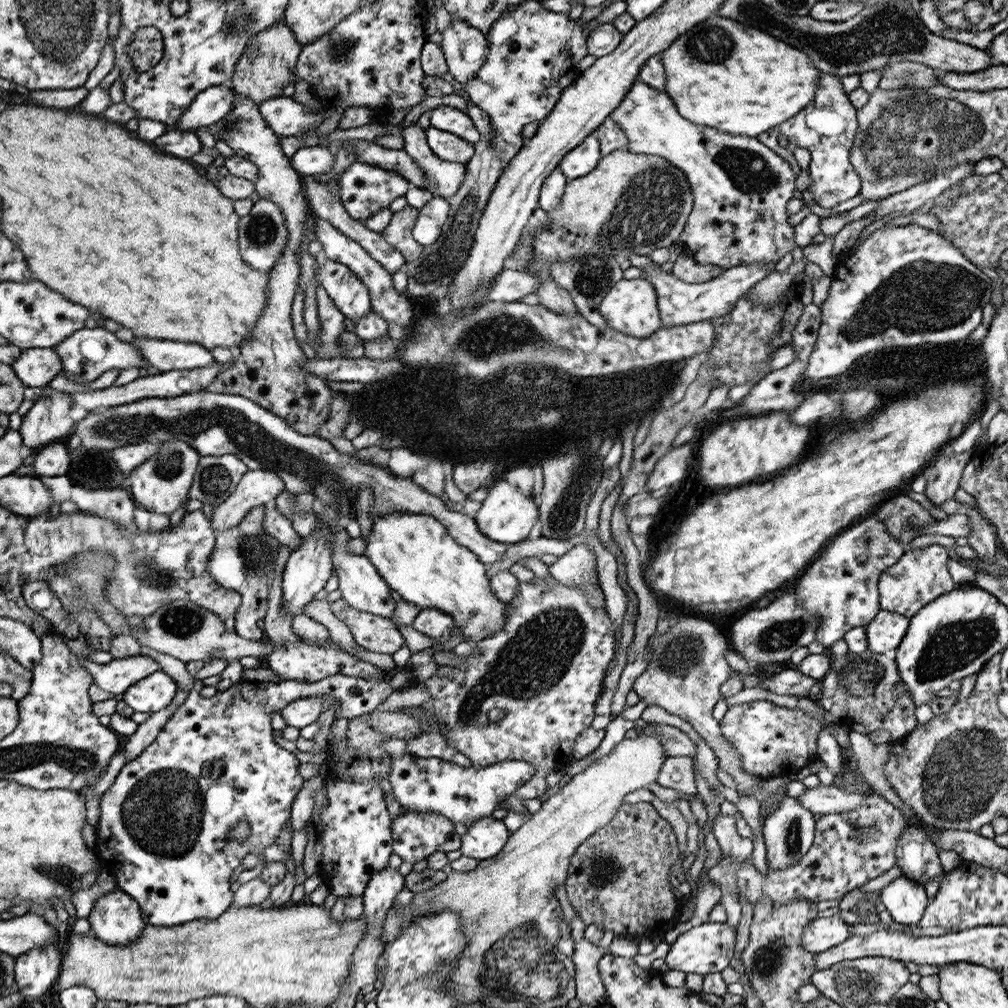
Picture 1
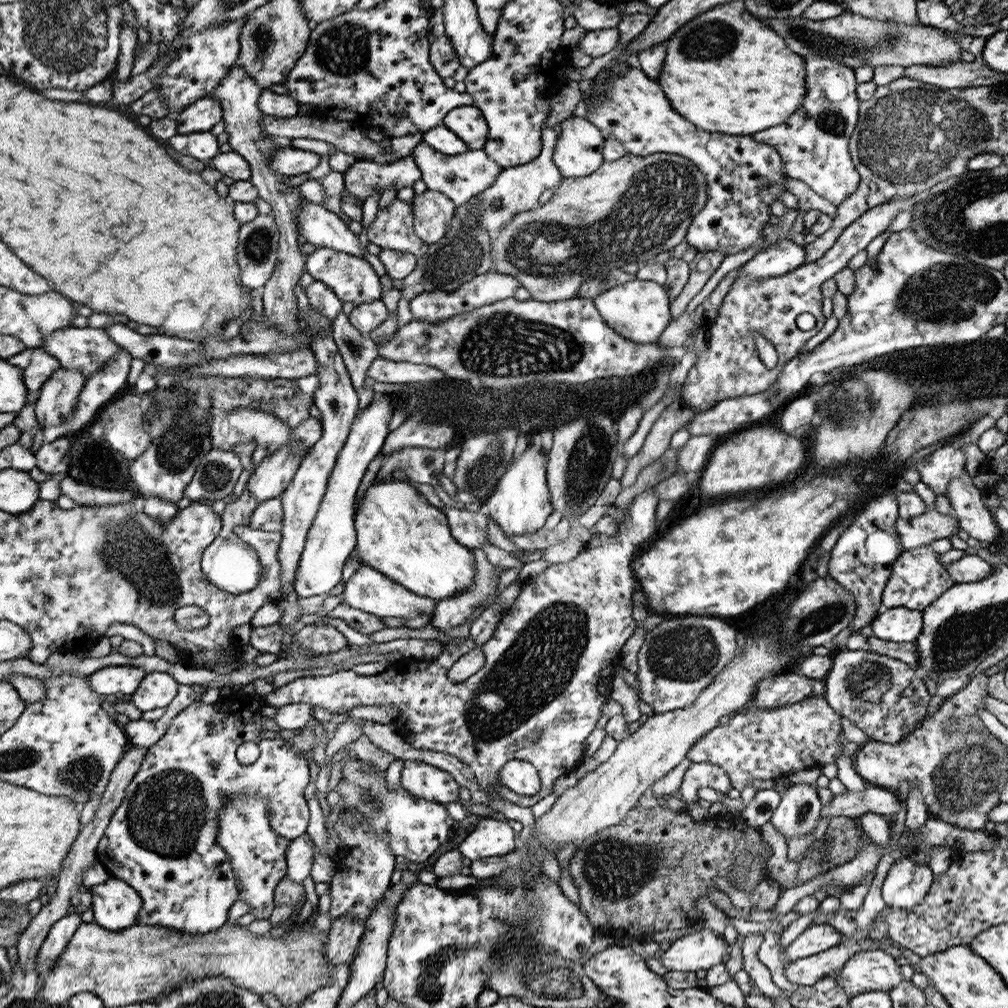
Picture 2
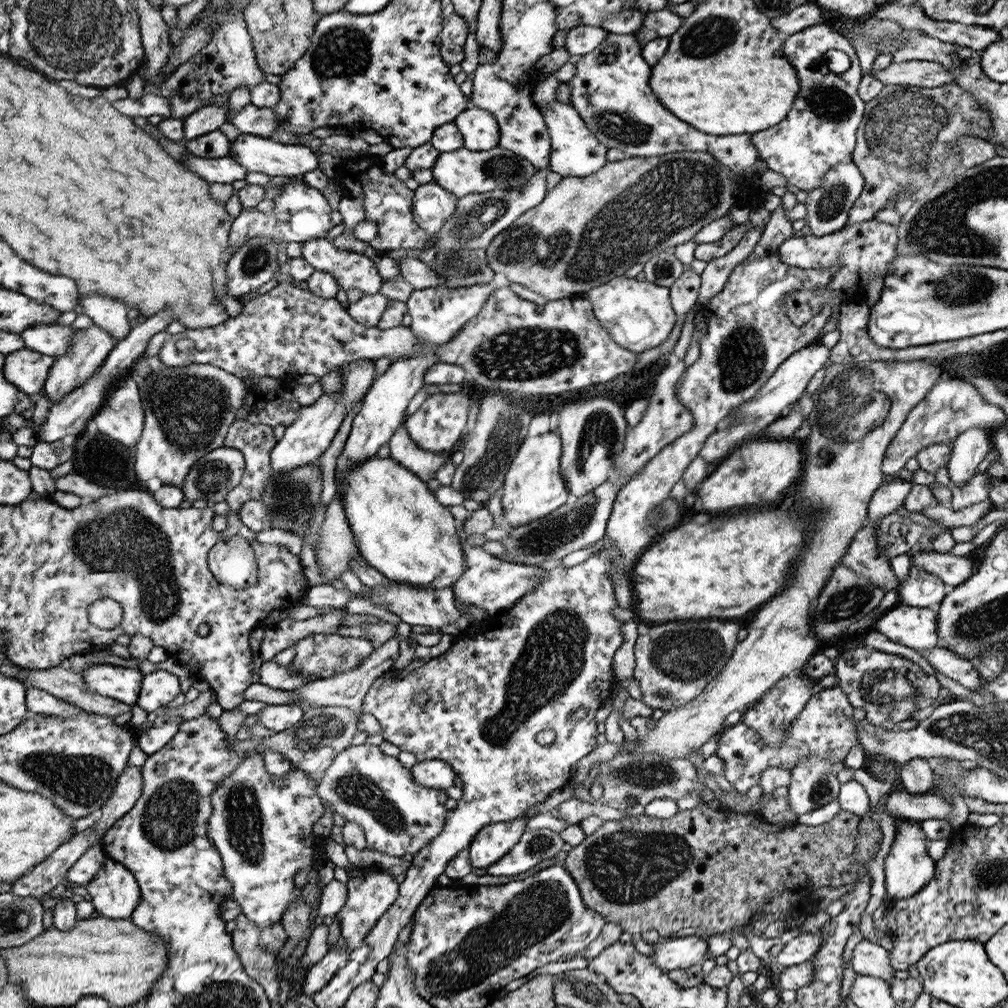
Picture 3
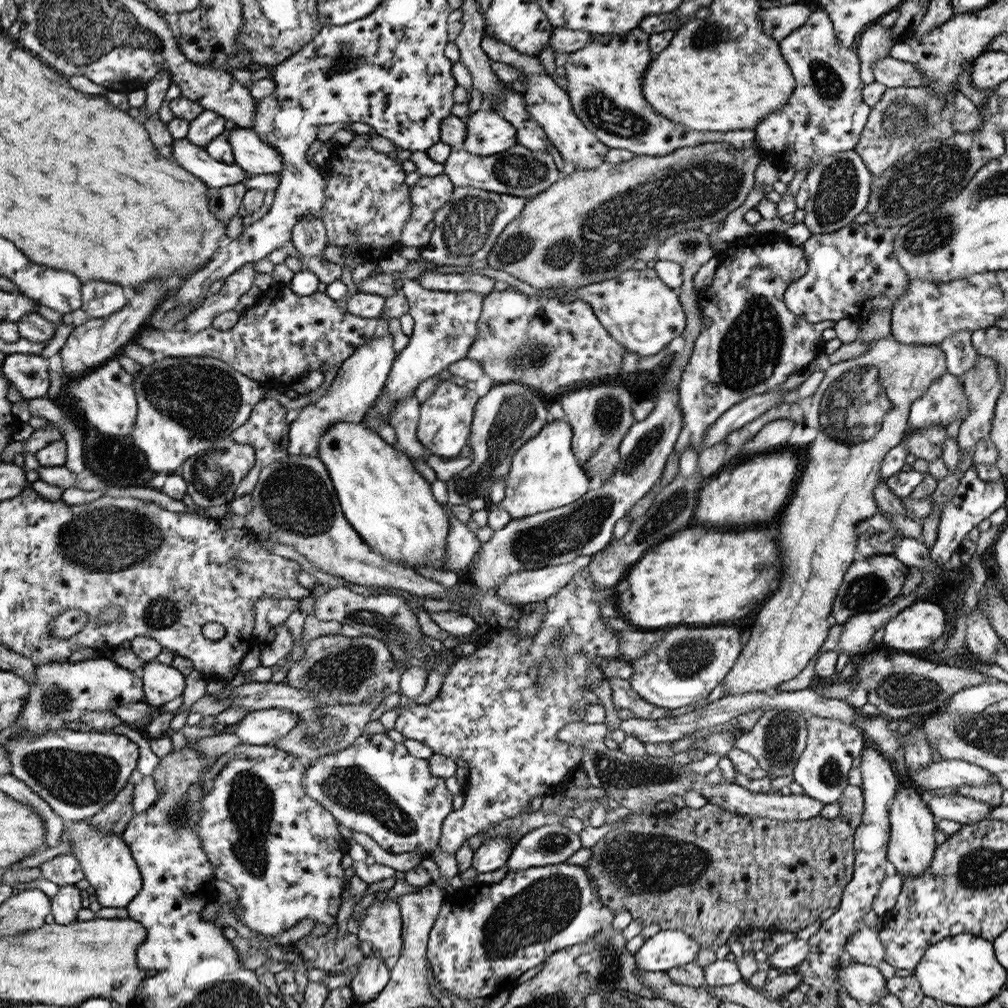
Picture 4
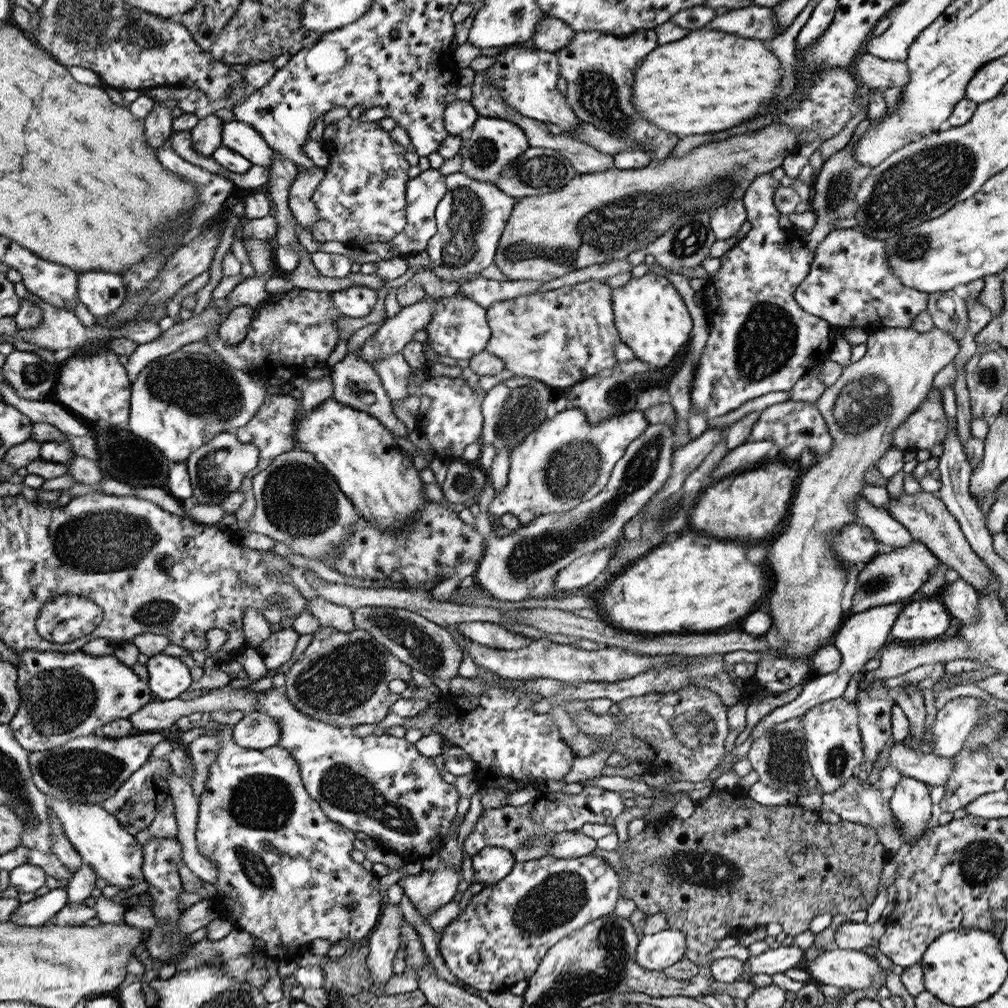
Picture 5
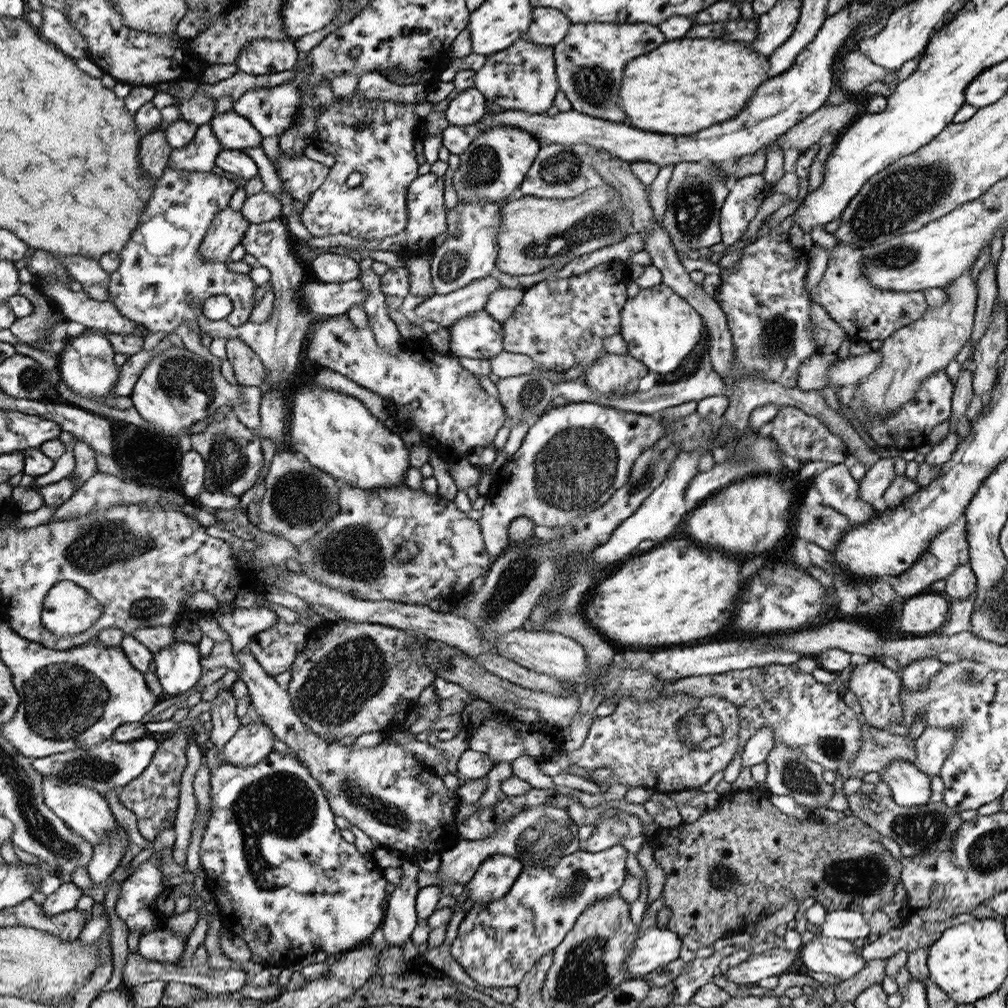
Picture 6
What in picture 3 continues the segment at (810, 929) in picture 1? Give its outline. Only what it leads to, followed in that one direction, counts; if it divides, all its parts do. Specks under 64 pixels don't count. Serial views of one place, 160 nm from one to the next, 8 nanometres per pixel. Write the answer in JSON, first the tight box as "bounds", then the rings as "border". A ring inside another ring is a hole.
{"bounds":[775,933,821,967],"border":[[[800,933],[784,940],[784,948],[775,957],[782,966],[791,967],[811,960],[819,951],[821,938],[818,934]]]}

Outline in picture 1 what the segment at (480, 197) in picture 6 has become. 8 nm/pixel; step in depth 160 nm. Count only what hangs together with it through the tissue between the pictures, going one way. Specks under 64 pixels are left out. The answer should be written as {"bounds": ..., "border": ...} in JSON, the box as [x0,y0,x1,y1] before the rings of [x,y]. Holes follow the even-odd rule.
{"bounds":[430,105,482,145],"border":[[[447,105],[437,106],[430,111],[430,127],[460,136],[473,145],[482,139],[482,133],[468,114]]]}

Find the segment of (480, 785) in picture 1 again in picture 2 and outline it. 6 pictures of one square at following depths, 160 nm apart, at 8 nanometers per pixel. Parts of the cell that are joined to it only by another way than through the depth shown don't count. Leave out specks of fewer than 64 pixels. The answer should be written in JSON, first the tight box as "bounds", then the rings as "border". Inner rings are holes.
{"bounds":[400,759,541,806],"border":[[[424,759],[403,761],[400,785],[416,798],[434,800],[444,806],[450,804],[450,802],[457,802],[456,800],[458,800],[458,797],[460,796],[461,787],[448,771],[426,764]],[[511,760],[499,772],[499,783],[524,796],[535,795],[541,789],[537,768],[526,761]]]}

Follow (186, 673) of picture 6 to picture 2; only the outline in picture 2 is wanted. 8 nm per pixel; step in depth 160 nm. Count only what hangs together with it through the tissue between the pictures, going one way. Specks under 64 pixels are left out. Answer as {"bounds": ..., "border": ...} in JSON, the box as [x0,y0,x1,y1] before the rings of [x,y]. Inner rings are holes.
{"bounds":[132,672,178,712],"border":[[[152,672],[140,682],[132,695],[132,700],[141,712],[166,708],[178,692],[178,682],[164,672]]]}

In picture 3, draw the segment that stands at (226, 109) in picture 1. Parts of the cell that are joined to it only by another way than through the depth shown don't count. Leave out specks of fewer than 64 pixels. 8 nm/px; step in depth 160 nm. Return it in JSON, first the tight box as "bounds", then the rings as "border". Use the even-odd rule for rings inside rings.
{"bounds":[184,105,227,141],"border":[[[204,105],[195,113],[186,116],[184,122],[184,141],[204,136],[220,129],[227,122],[226,109],[216,105]]]}

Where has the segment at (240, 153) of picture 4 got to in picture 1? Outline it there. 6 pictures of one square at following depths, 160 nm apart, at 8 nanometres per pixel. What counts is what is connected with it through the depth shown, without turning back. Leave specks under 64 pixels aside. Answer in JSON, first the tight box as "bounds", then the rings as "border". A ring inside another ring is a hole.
{"bounds":[290,145,335,177],"border":[[[324,145],[301,147],[290,159],[291,165],[299,171],[301,176],[321,174],[327,177],[335,162],[335,156],[329,147]]]}

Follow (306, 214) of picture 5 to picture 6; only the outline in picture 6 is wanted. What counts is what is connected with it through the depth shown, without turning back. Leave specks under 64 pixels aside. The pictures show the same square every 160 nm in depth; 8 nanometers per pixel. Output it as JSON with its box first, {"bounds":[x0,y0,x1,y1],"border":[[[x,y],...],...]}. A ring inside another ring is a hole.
{"bounds":[274,152,329,204],"border":[[[281,152],[274,166],[284,184],[284,190],[292,195],[292,199],[305,204],[310,196],[322,186],[329,173],[329,168],[324,164],[311,160],[303,154],[289,156]]]}

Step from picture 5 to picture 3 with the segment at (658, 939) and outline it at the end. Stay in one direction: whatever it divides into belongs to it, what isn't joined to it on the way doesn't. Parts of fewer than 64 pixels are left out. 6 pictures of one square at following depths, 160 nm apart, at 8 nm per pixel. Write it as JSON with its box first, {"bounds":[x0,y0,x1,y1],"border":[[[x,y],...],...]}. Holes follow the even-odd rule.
{"bounds":[648,934,711,971],"border":[[[698,934],[683,937],[660,937],[653,945],[654,952],[648,956],[651,962],[665,971],[702,965],[711,954],[706,938]]]}

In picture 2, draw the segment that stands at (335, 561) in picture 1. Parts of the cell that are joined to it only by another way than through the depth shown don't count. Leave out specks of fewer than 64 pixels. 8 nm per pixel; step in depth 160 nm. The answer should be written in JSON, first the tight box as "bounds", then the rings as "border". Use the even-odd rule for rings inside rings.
{"bounds":[342,565,438,619],"border":[[[362,565],[354,574],[351,580],[342,592],[342,603],[351,608],[378,616],[380,619],[386,617],[416,619],[422,618],[425,614],[432,618],[434,610],[438,606],[438,602],[426,597],[418,596],[410,593],[407,588],[390,580],[386,576],[380,574],[370,566]]]}

